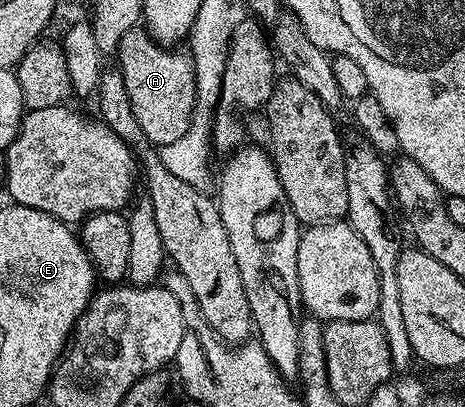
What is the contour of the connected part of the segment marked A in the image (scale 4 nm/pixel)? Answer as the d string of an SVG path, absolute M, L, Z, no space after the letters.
M142 28L137 34L121 39L116 64L127 87L128 102L137 122L154 147L161 148L176 142L191 122L195 104L195 68L189 53L168 49L149 36Z

